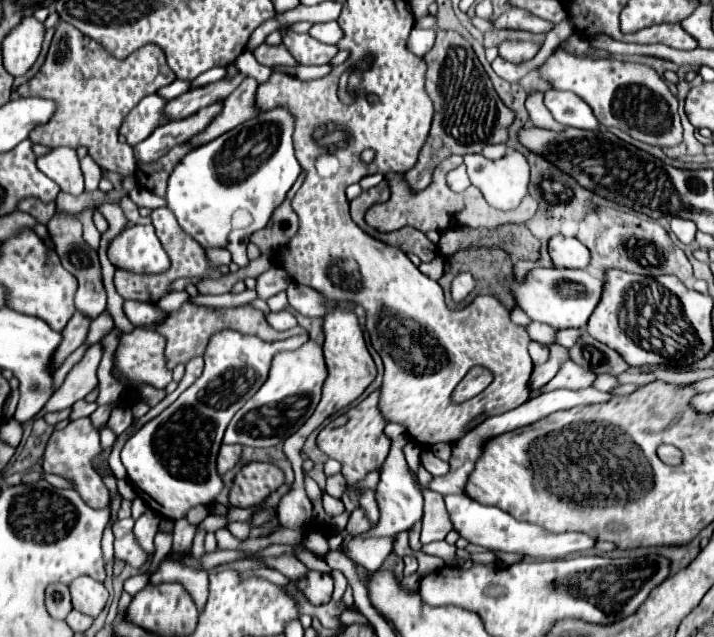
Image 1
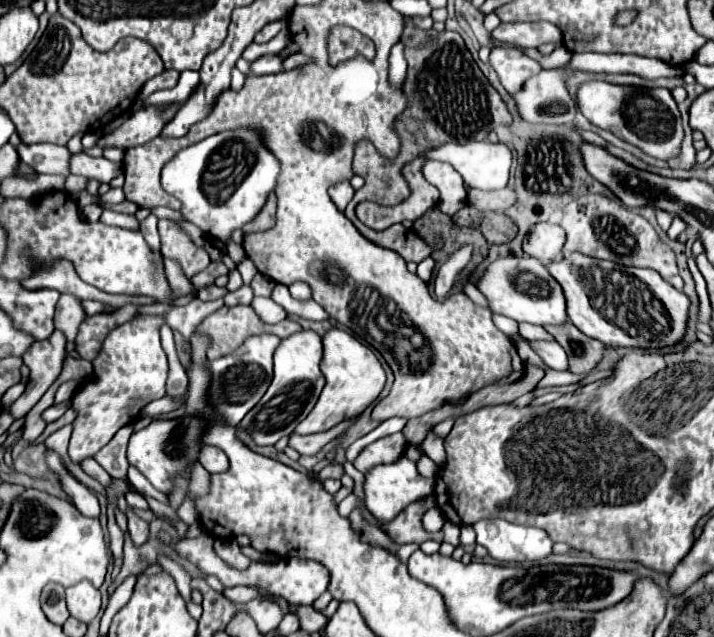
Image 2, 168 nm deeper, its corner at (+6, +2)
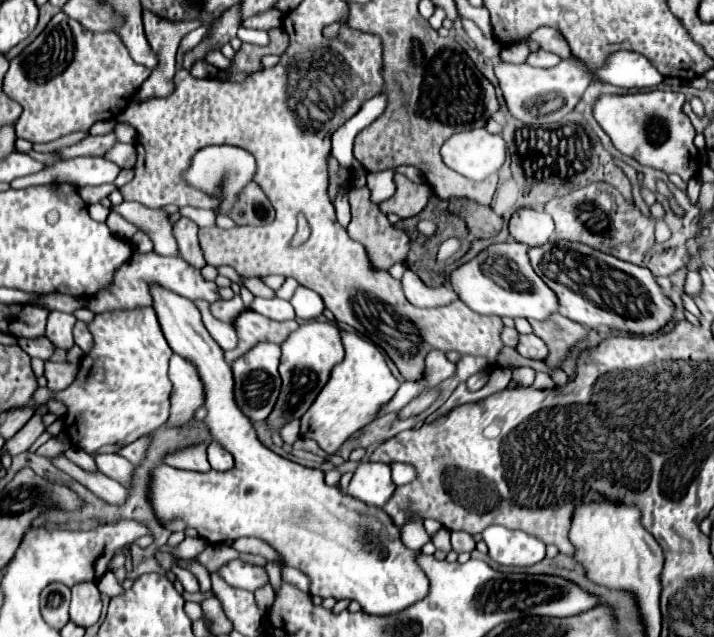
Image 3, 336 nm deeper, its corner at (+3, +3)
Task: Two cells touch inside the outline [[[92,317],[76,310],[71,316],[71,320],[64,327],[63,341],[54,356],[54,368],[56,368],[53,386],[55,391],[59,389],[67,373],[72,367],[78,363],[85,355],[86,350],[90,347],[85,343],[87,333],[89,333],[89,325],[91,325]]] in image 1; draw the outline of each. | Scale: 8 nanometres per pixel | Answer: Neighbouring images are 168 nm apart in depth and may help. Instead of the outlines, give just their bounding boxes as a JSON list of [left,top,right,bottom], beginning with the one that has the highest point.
[[54,310,92,368],[53,343,90,391]]

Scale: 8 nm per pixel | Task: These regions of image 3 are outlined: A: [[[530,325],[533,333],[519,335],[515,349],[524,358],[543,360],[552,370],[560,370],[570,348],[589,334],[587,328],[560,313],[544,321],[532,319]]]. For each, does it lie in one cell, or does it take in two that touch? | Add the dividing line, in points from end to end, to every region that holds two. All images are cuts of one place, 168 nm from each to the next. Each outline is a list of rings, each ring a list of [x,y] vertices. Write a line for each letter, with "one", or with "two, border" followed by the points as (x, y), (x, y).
A: two, border (533, 333), (549, 349), (544, 360)

